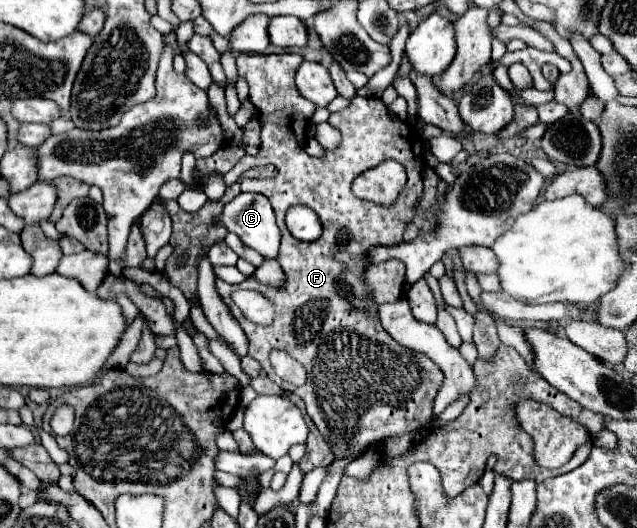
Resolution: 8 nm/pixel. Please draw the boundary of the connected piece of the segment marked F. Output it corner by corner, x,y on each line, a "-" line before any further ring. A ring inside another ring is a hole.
239,54
237,56
237,68
239,76
247,80
249,84
249,100
259,112
261,122
261,146
257,156
243,156
235,168
231,168
225,174
225,184
231,186
241,178
241,174
253,166
273,164
277,166
277,176
269,180
261,180
259,186
241,186
243,192
259,192
269,198
275,214
277,214
277,226
281,228
281,250
279,250
279,264
287,276
287,284
283,288
269,288
255,280
255,276
249,276
249,280
241,284
227,284
221,278
217,278
217,292
229,306
231,314
237,318
241,328
245,330
249,338
249,356
261,362
261,366
267,370
269,378
279,384
283,390
293,392
301,396
305,402
309,402
307,412
309,416
317,414
317,420
313,420
327,444
331,446
335,458
361,458
369,446
375,446
377,442
385,442
391,438
401,438
405,434
411,434
433,418
433,402
437,392
443,386
443,372
441,368
425,354
409,350
405,346
399,346
393,342
393,338
385,332
385,328
379,322
379,304
371,298
371,288
365,282
365,272
371,264
369,250
373,246
397,246
403,242
403,232
407,224
415,216
415,206
419,204
419,198
423,194
423,181
421,171
425,167
423,157
423,144
415,128
411,124
401,122
397,118
391,118
387,106
379,98
365,98
355,96
351,106
345,108
345,144
341,144
335,152
327,152
322,158
311,158
305,152
305,132
307,124
315,112
315,106
307,102
297,86
295,86
295,72
303,58
299,54
-
385,160
397,160
403,164
409,180
403,192
399,194
399,200
395,206
383,208
369,202
359,202
359,198
351,192
351,182
363,174
369,168
375,168
377,164
-
291,206
309,206
315,210
315,214
323,222
323,236
317,242
299,242
295,240
287,226
285,226
285,214
-
251,288
261,292
265,298
269,298
275,306
275,320
269,326
247,322
247,318
241,314
241,310
231,302
231,294
235,290
-
271,350
283,350
287,354
293,354
297,362
301,362
307,370
307,384
297,388
291,384
281,384
281,378
273,374
273,366
269,362

